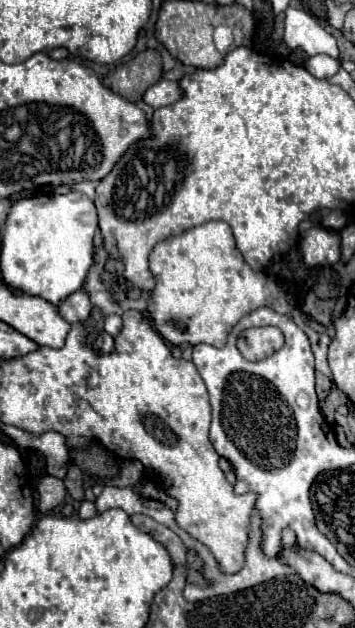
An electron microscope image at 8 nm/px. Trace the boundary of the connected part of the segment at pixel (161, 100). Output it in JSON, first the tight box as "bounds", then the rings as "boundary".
{"bounds":[143,79,181,109],"boundary":[[[161,79],[161,81],[155,83],[155,85],[151,85],[151,87],[143,93],[143,101],[145,101],[147,105],[151,105],[153,109],[171,105],[171,103],[175,103],[179,97],[181,97],[179,85],[177,85],[175,81],[165,81],[165,79]]]}

